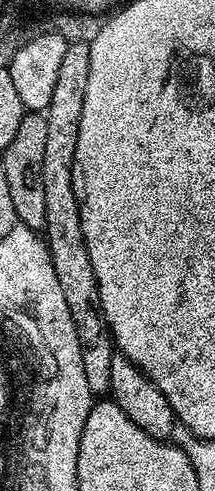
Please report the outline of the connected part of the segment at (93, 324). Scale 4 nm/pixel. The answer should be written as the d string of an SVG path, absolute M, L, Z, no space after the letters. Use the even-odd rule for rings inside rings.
M77 40L66 43L63 62L59 65L59 75L55 77L55 90L51 94L51 102L45 107L47 122L47 143L43 149L43 203L47 206L43 239L51 254L51 266L55 266L55 278L59 278L59 286L63 289L63 298L67 302L67 310L71 310L71 318L75 321L75 334L79 334L79 350L83 354L83 374L87 377L87 386L91 386L94 397L101 398L109 391L111 382L111 358L115 355L113 336L109 333L109 324L101 313L99 286L95 282L95 270L91 266L91 258L87 255L87 246L83 242L83 226L79 218L79 206L73 189L71 170L75 142L79 142L79 114L83 114L83 94L87 90L87 77L91 70L91 50L86 41Z

